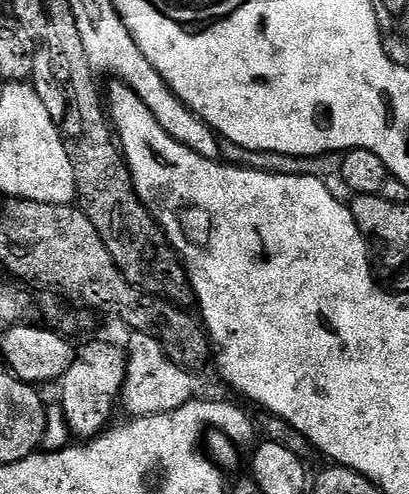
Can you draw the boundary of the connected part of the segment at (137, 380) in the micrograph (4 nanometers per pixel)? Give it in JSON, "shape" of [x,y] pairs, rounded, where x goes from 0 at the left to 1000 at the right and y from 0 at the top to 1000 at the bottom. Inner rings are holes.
{"shape":[[[320,672],[313,682],[315,692],[306,696],[308,769],[301,775],[296,804],[298,824],[303,818],[313,840],[335,844],[411,836],[474,808],[479,796],[469,765],[474,759],[428,729],[418,729],[379,680],[359,672]]]}

